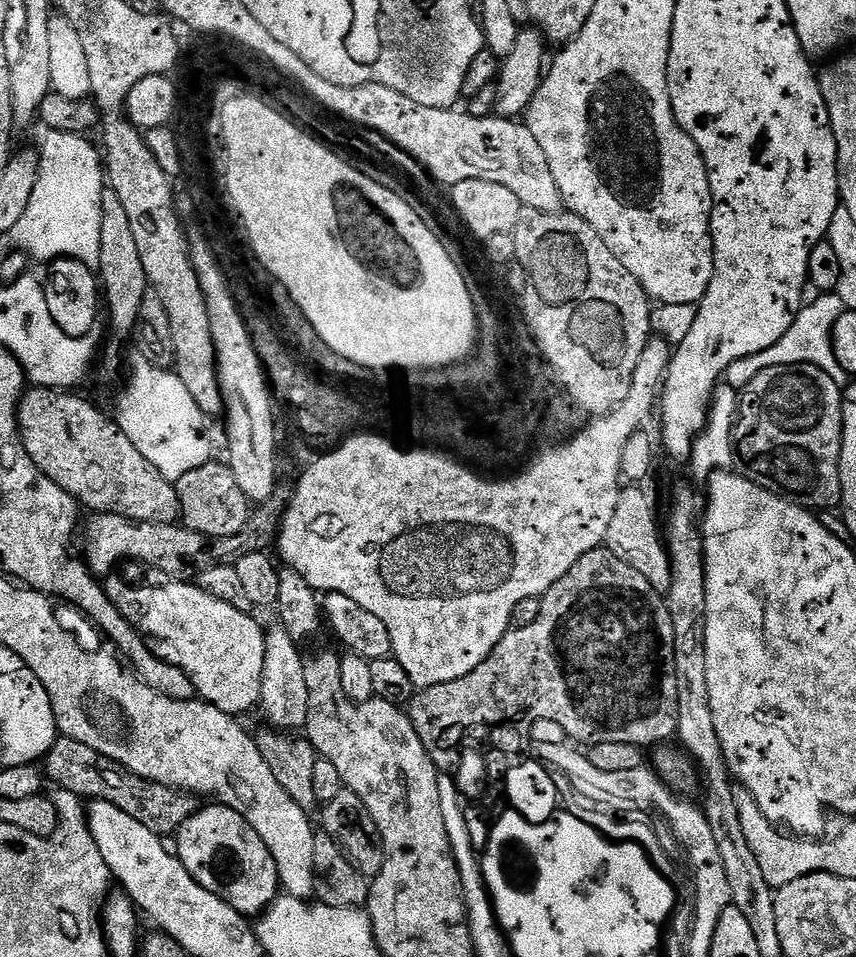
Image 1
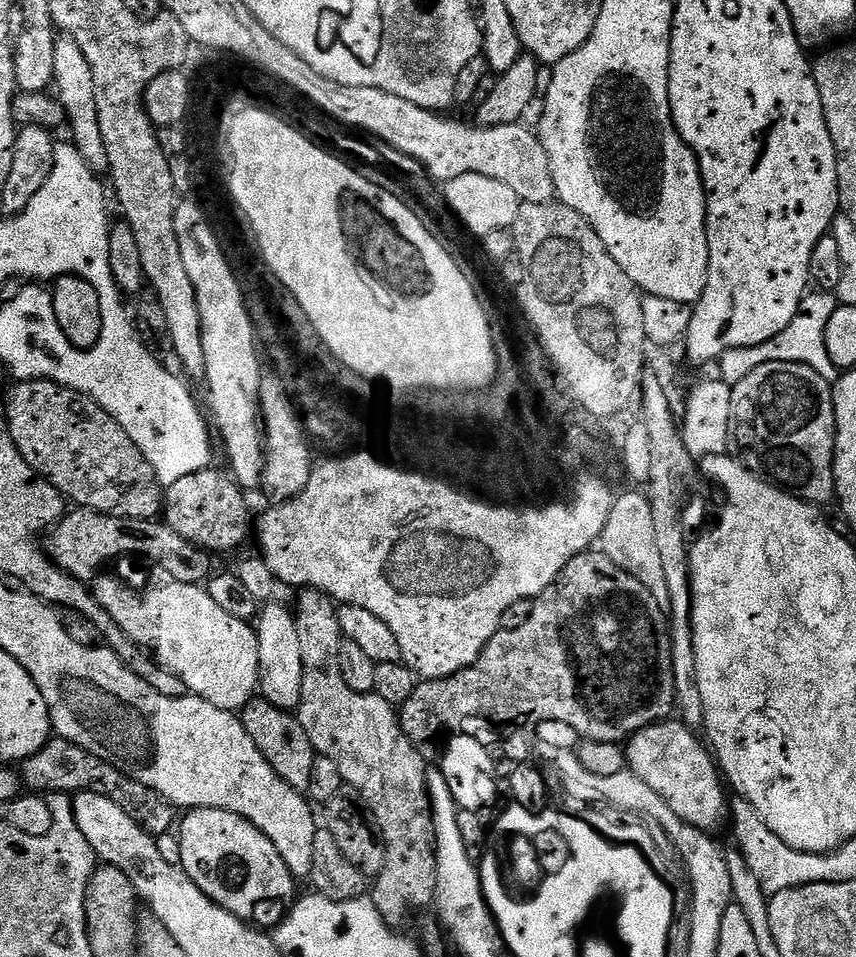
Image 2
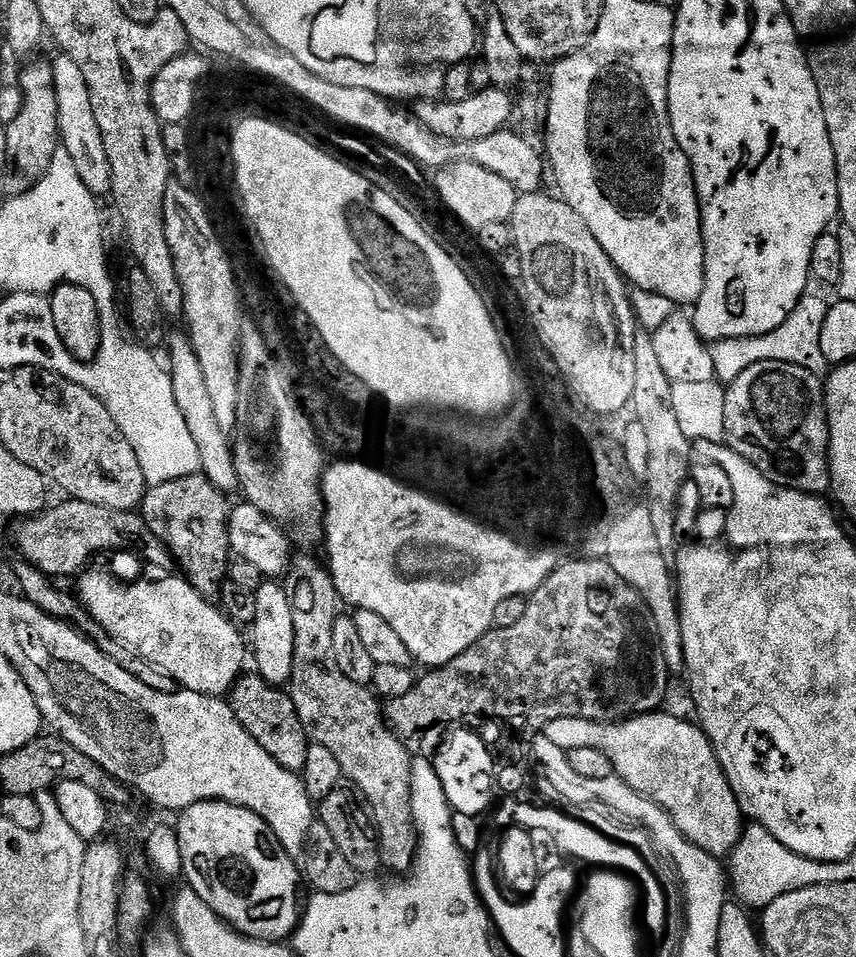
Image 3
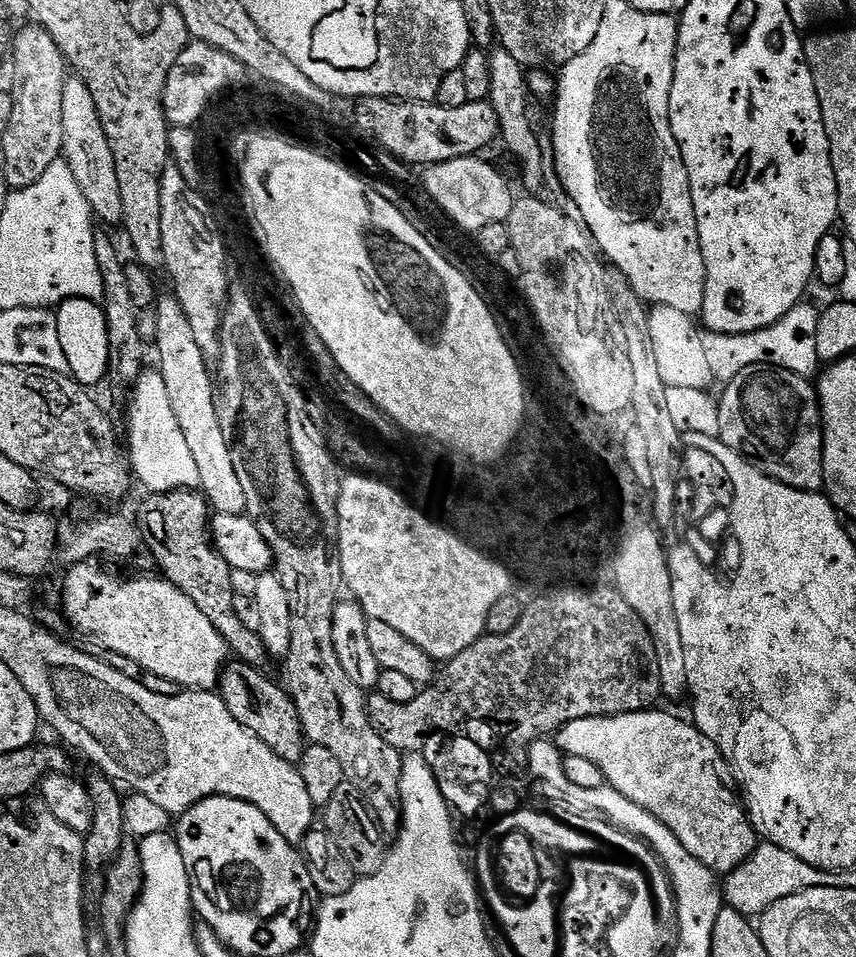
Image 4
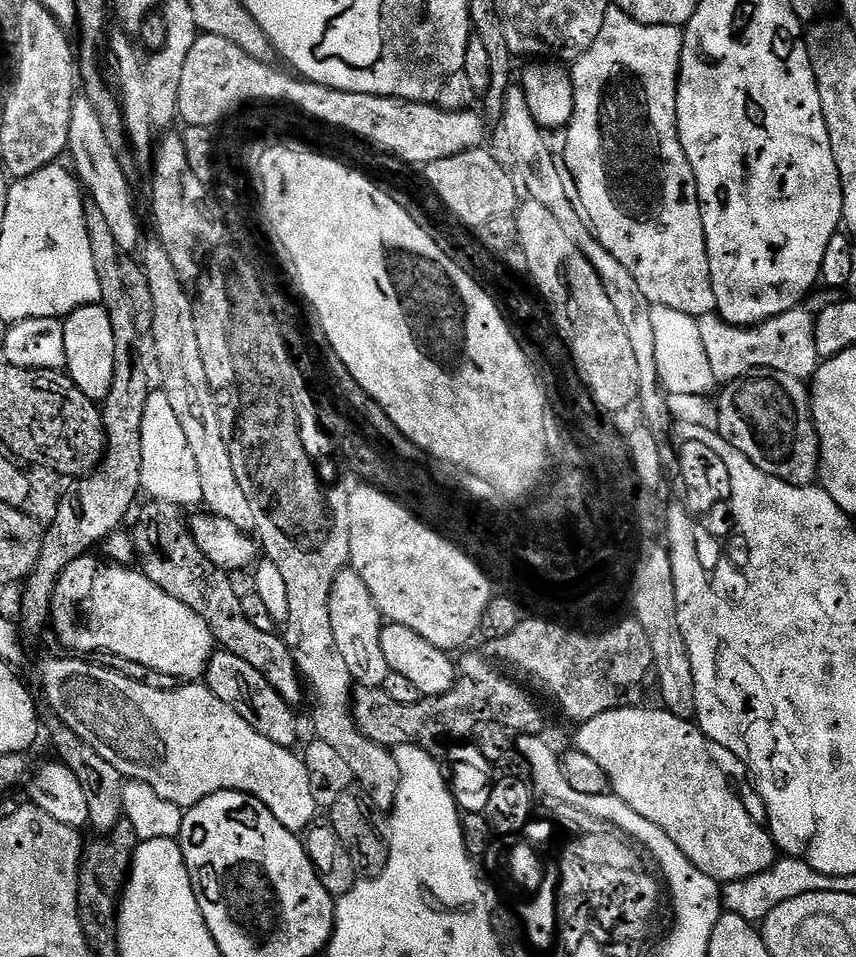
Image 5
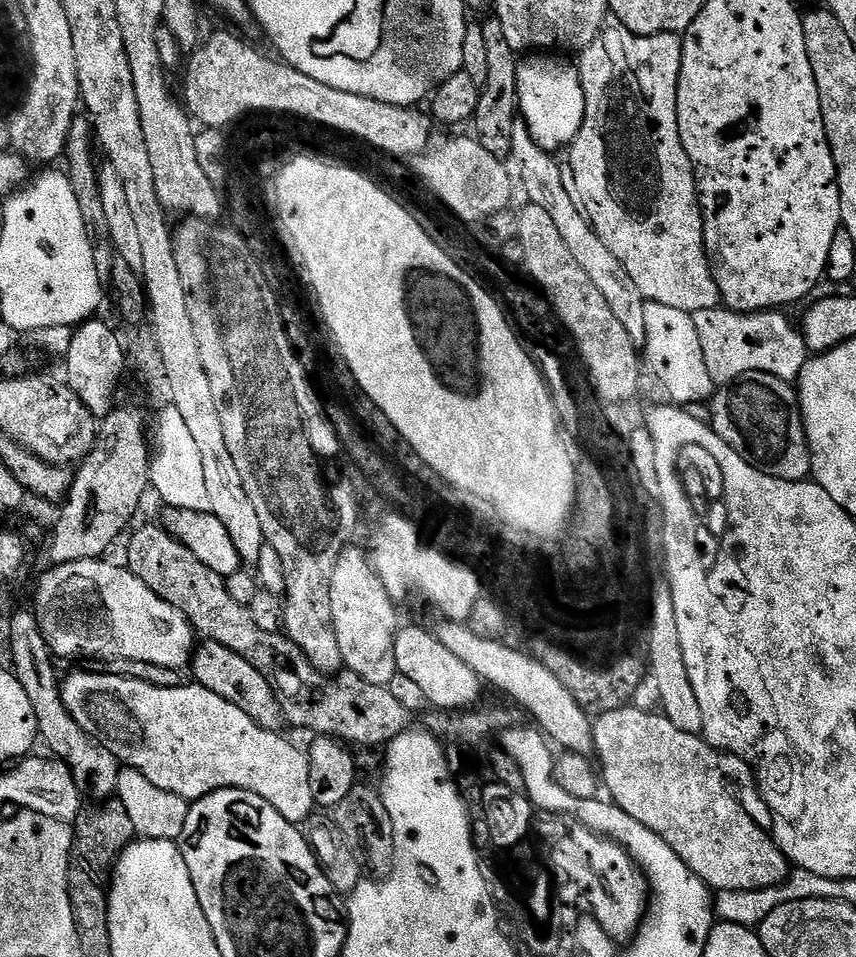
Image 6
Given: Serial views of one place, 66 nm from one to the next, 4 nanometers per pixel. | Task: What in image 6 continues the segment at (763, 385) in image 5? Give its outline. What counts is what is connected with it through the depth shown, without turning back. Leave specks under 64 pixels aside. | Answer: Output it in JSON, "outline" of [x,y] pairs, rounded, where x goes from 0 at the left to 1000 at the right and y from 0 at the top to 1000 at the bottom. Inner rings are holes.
{"outline":[[[877,389],[864,393],[857,399],[838,404],[831,419],[829,442],[839,458],[856,468],[876,487],[900,495],[904,499],[914,499],[918,504],[943,502],[949,496],[949,475],[944,469],[944,459],[939,448],[939,438],[935,436],[935,419],[929,404],[922,398],[894,389]]]}

